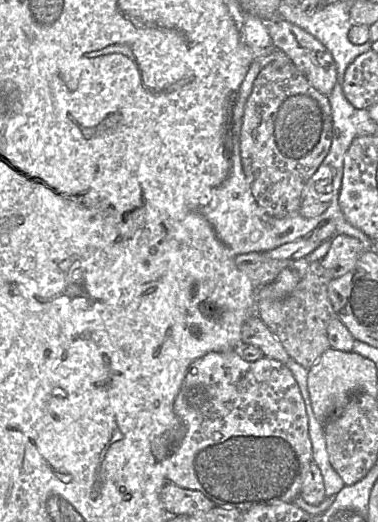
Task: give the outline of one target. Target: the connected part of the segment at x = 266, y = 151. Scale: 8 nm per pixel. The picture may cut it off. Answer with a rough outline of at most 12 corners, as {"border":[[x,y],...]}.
{"border":[[286,54],[245,104],[241,157],[268,215],[299,212],[327,156],[328,96]]}

